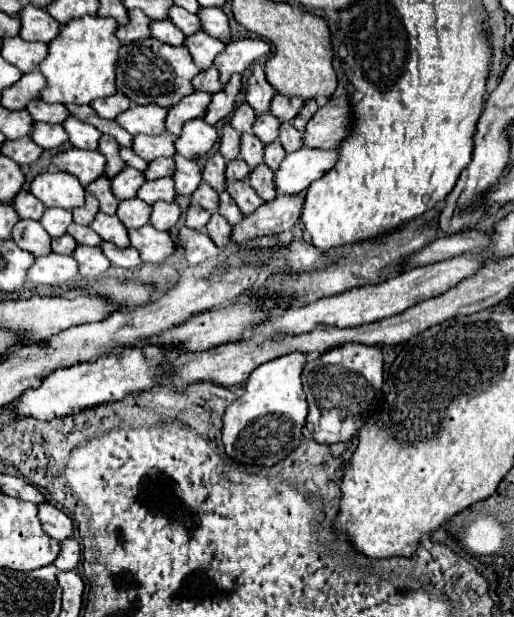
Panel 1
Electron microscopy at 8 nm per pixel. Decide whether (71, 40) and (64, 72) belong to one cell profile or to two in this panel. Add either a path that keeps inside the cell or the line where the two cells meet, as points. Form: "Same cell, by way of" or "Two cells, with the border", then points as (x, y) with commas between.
Same cell, by way of (71, 56)

